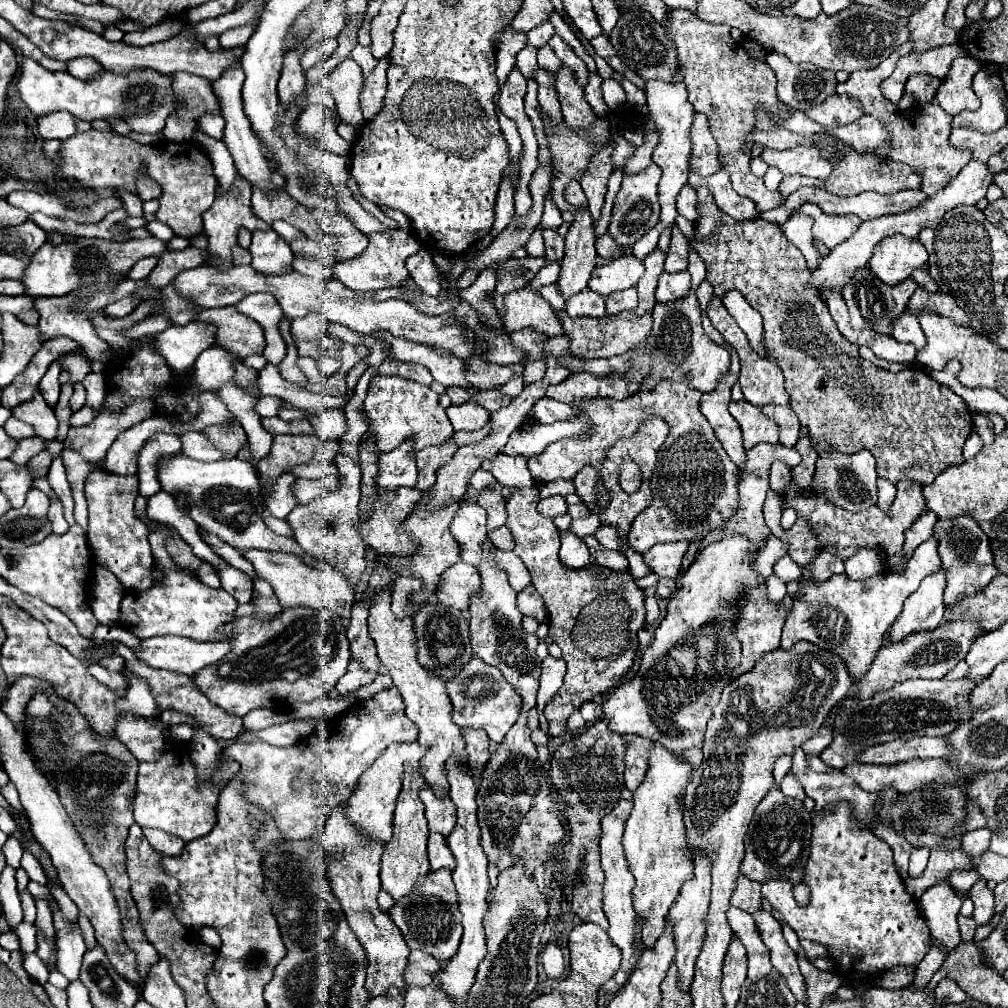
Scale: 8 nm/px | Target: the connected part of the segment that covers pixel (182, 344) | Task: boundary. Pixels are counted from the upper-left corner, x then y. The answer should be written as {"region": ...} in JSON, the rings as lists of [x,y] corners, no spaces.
{"region":[[[190,322],[188,326],[172,326],[154,338],[154,346],[164,354],[176,378],[186,378],[198,354],[216,342],[216,328],[210,322]]]}

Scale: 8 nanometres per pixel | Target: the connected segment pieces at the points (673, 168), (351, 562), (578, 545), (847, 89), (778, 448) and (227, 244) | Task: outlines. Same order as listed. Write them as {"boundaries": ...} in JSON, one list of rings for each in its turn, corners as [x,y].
{"boundaries":[[[[648,80],[646,82],[646,100],[648,100],[648,108],[650,108],[650,118],[656,122],[656,128],[660,132],[660,142],[654,148],[652,160],[662,168],[662,178],[658,182],[658,200],[662,206],[662,214],[660,214],[660,222],[656,228],[652,228],[650,232],[644,234],[644,238],[640,238],[634,246],[632,246],[632,254],[640,260],[644,260],[644,256],[648,256],[656,244],[658,244],[658,236],[664,228],[672,226],[678,212],[676,212],[676,196],[678,190],[686,184],[688,180],[688,154],[690,154],[690,142],[688,142],[688,130],[692,126],[692,118],[694,118],[694,110],[692,104],[686,98],[686,86],[684,84],[672,84],[672,82],[660,82],[660,80]]],[[[338,454],[336,456],[336,466],[340,470],[340,476],[348,478],[352,484],[340,484],[338,492],[328,494],[328,502],[326,499],[315,499],[304,506],[296,506],[292,510],[292,516],[288,516],[286,520],[290,522],[292,530],[294,530],[294,540],[314,558],[326,560],[330,564],[334,564],[344,578],[356,586],[362,580],[362,574],[366,570],[366,558],[364,558],[364,548],[366,544],[360,538],[360,532],[354,528],[358,516],[358,502],[360,502],[360,466],[344,456]]],[[[560,532],[560,540],[562,540],[560,562],[566,564],[568,568],[576,568],[576,570],[586,568],[588,560],[590,560],[590,552],[588,552],[588,546],[584,544],[584,540],[572,532]]],[[[912,42],[902,44],[896,52],[892,52],[882,64],[878,64],[872,70],[858,70],[852,72],[850,78],[844,84],[836,86],[836,94],[838,96],[848,96],[852,100],[856,100],[862,110],[874,118],[878,118],[888,130],[890,130],[890,146],[882,146],[876,148],[876,154],[884,156],[884,158],[892,158],[896,162],[904,162],[912,168],[916,168],[918,172],[922,172],[922,190],[928,196],[934,196],[936,192],[940,192],[950,180],[954,180],[958,176],[958,172],[972,160],[972,154],[968,150],[956,150],[950,146],[948,136],[950,136],[950,122],[952,116],[946,114],[938,102],[928,102],[924,106],[914,108],[914,112],[900,112],[896,104],[888,102],[882,94],[880,94],[880,82],[892,74],[896,62],[900,56],[908,54],[912,50]]],[[[760,444],[760,446],[754,446],[752,450],[748,450],[746,454],[748,454],[748,462],[746,462],[746,468],[742,470],[740,484],[738,484],[738,490],[740,490],[740,508],[738,508],[738,514],[732,516],[732,520],[726,524],[724,530],[712,532],[708,536],[708,544],[718,542],[720,538],[724,538],[728,534],[742,534],[742,536],[746,536],[750,540],[748,554],[752,556],[758,550],[762,550],[764,548],[764,542],[770,538],[770,528],[766,526],[764,514],[762,514],[762,504],[766,500],[766,492],[770,490],[770,484],[768,484],[770,466],[772,466],[774,460],[780,460],[786,466],[792,466],[794,468],[794,466],[800,464],[800,454],[796,452],[796,448],[784,448],[782,444]]],[[[236,176],[234,184],[232,184],[232,188],[228,192],[224,192],[218,186],[216,200],[214,200],[212,208],[204,214],[204,232],[208,234],[208,252],[214,258],[214,266],[220,266],[220,268],[232,266],[232,246],[236,246],[236,234],[238,234],[238,230],[242,226],[248,228],[250,232],[254,232],[254,230],[270,230],[270,226],[252,212],[250,196],[252,196],[252,186],[242,176]]]]}

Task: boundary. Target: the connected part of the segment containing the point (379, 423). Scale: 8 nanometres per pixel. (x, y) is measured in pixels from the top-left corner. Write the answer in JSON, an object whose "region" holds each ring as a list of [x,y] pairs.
{"region":[[[376,374],[370,380],[368,396],[364,400],[364,412],[368,414],[370,426],[376,432],[376,448],[380,454],[394,450],[396,446],[408,440],[414,442],[416,450],[428,444],[444,444],[454,434],[446,410],[438,402],[438,394],[430,386],[412,382],[402,376]]]}

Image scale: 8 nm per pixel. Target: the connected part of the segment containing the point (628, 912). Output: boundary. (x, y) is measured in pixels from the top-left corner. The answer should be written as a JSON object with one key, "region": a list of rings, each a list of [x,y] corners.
{"region":[[[620,798],[618,806],[606,816],[602,818],[602,838],[600,838],[600,852],[602,852],[602,868],[606,874],[606,882],[604,882],[604,912],[606,918],[610,922],[608,928],[608,936],[612,940],[612,944],[616,944],[622,952],[622,964],[614,976],[618,988],[622,988],[622,984],[628,980],[628,974],[632,974],[634,966],[640,960],[640,952],[634,944],[634,928],[636,928],[636,912],[632,906],[632,886],[634,886],[634,878],[632,872],[628,868],[626,856],[624,856],[624,848],[622,848],[622,834],[624,834],[624,822],[628,818],[632,810],[632,802]]]}

